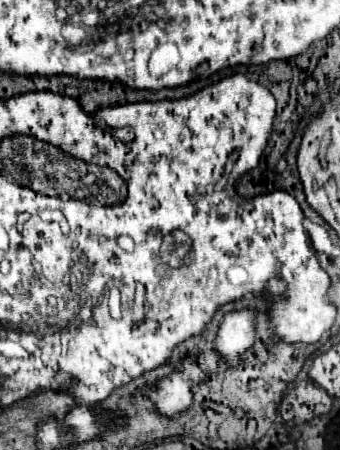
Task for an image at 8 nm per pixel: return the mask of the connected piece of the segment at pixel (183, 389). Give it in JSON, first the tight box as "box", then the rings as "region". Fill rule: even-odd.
{"box":[148,360,204,416],"region":[[[186,360],[178,372],[174,372],[172,376],[158,382],[158,390],[148,392],[150,402],[162,414],[178,416],[178,414],[186,412],[186,408],[190,406],[192,384],[200,382],[202,378],[204,378],[202,370],[192,360]]]}

